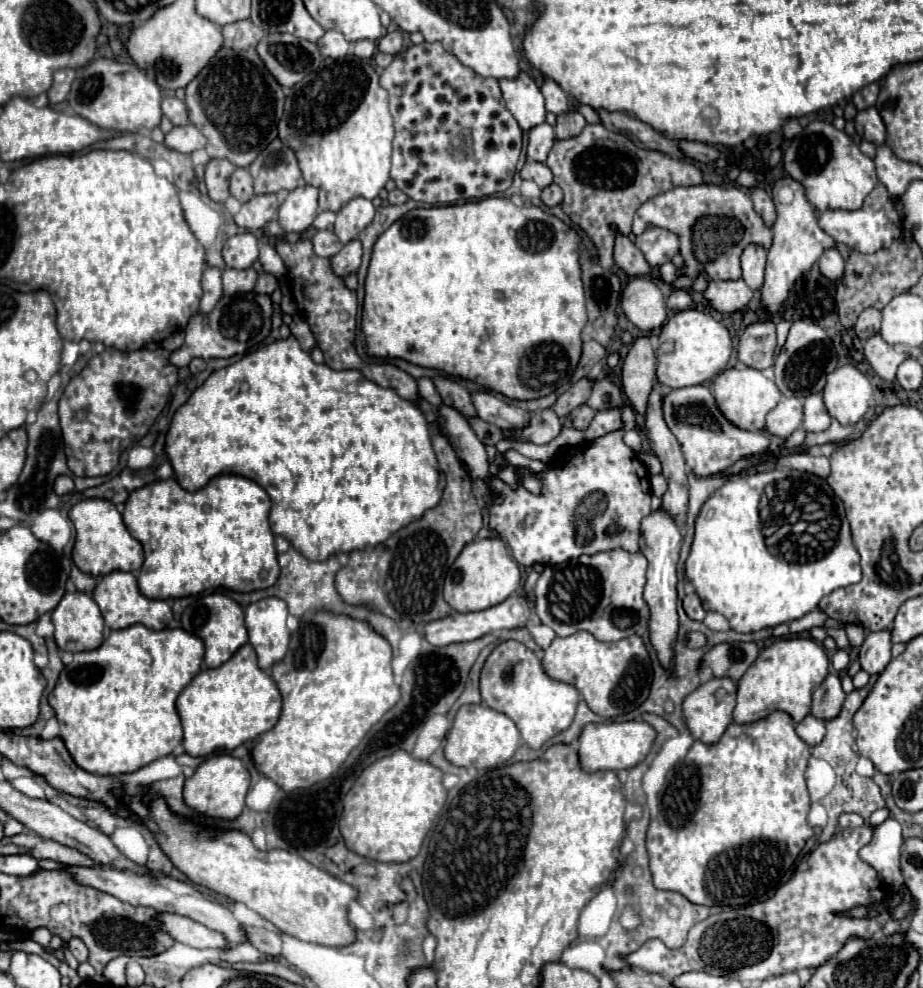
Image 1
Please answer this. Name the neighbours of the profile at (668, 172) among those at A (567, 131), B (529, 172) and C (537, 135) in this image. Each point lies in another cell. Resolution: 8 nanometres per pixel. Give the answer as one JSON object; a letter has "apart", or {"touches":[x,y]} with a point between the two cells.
{"A":{"touches":[573,135]},"B":{"touches":[550,171]},"C":{"touches":[550,150]}}

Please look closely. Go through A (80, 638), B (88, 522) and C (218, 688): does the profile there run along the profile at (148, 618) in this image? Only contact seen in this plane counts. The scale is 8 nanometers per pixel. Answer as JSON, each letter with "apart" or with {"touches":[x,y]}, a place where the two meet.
{"A":{"touches":[99,610]},"B":{"touches":[116,570]},"C":"apart"}

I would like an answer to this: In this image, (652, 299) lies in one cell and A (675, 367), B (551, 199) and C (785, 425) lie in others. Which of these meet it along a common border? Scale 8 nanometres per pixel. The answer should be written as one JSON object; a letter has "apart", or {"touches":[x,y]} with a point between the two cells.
{"A":{"touches":[665,321]},"B":"apart","C":"apart"}

